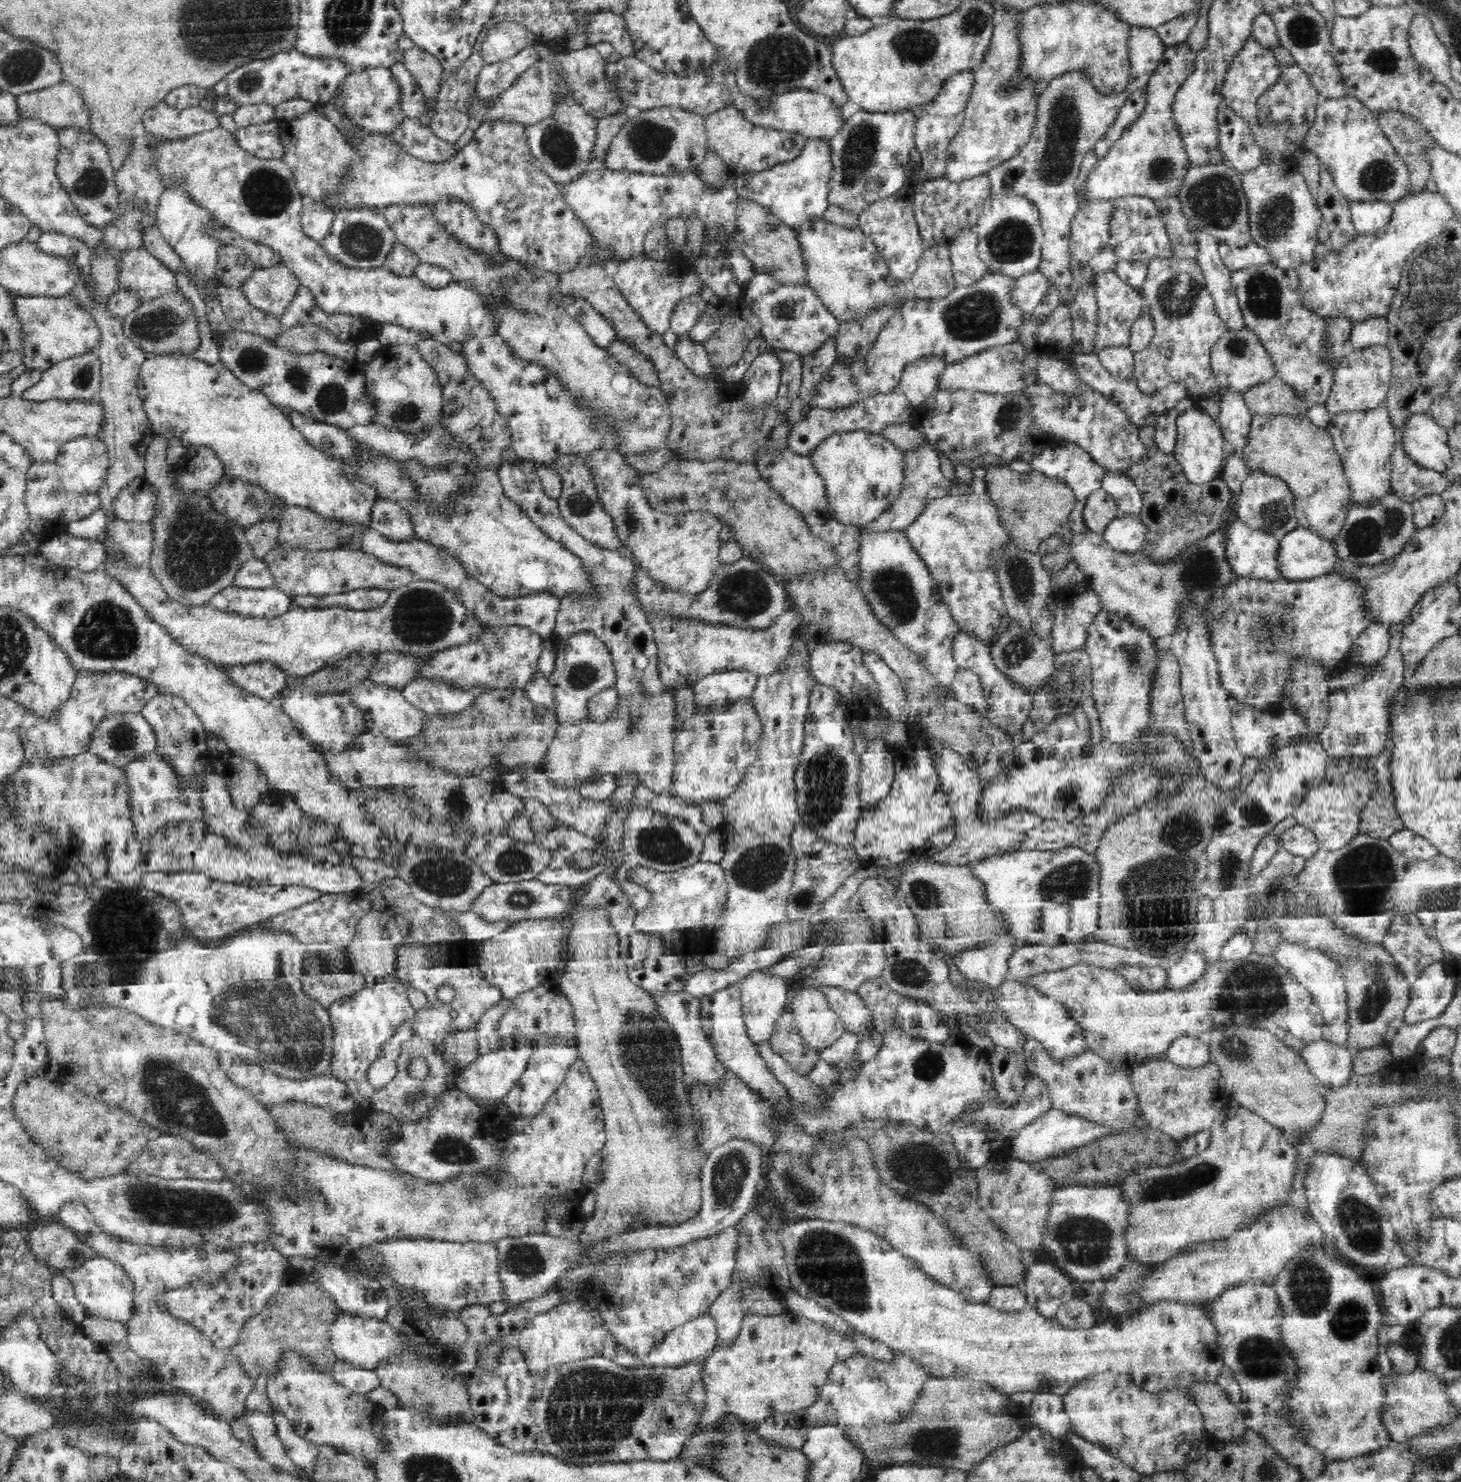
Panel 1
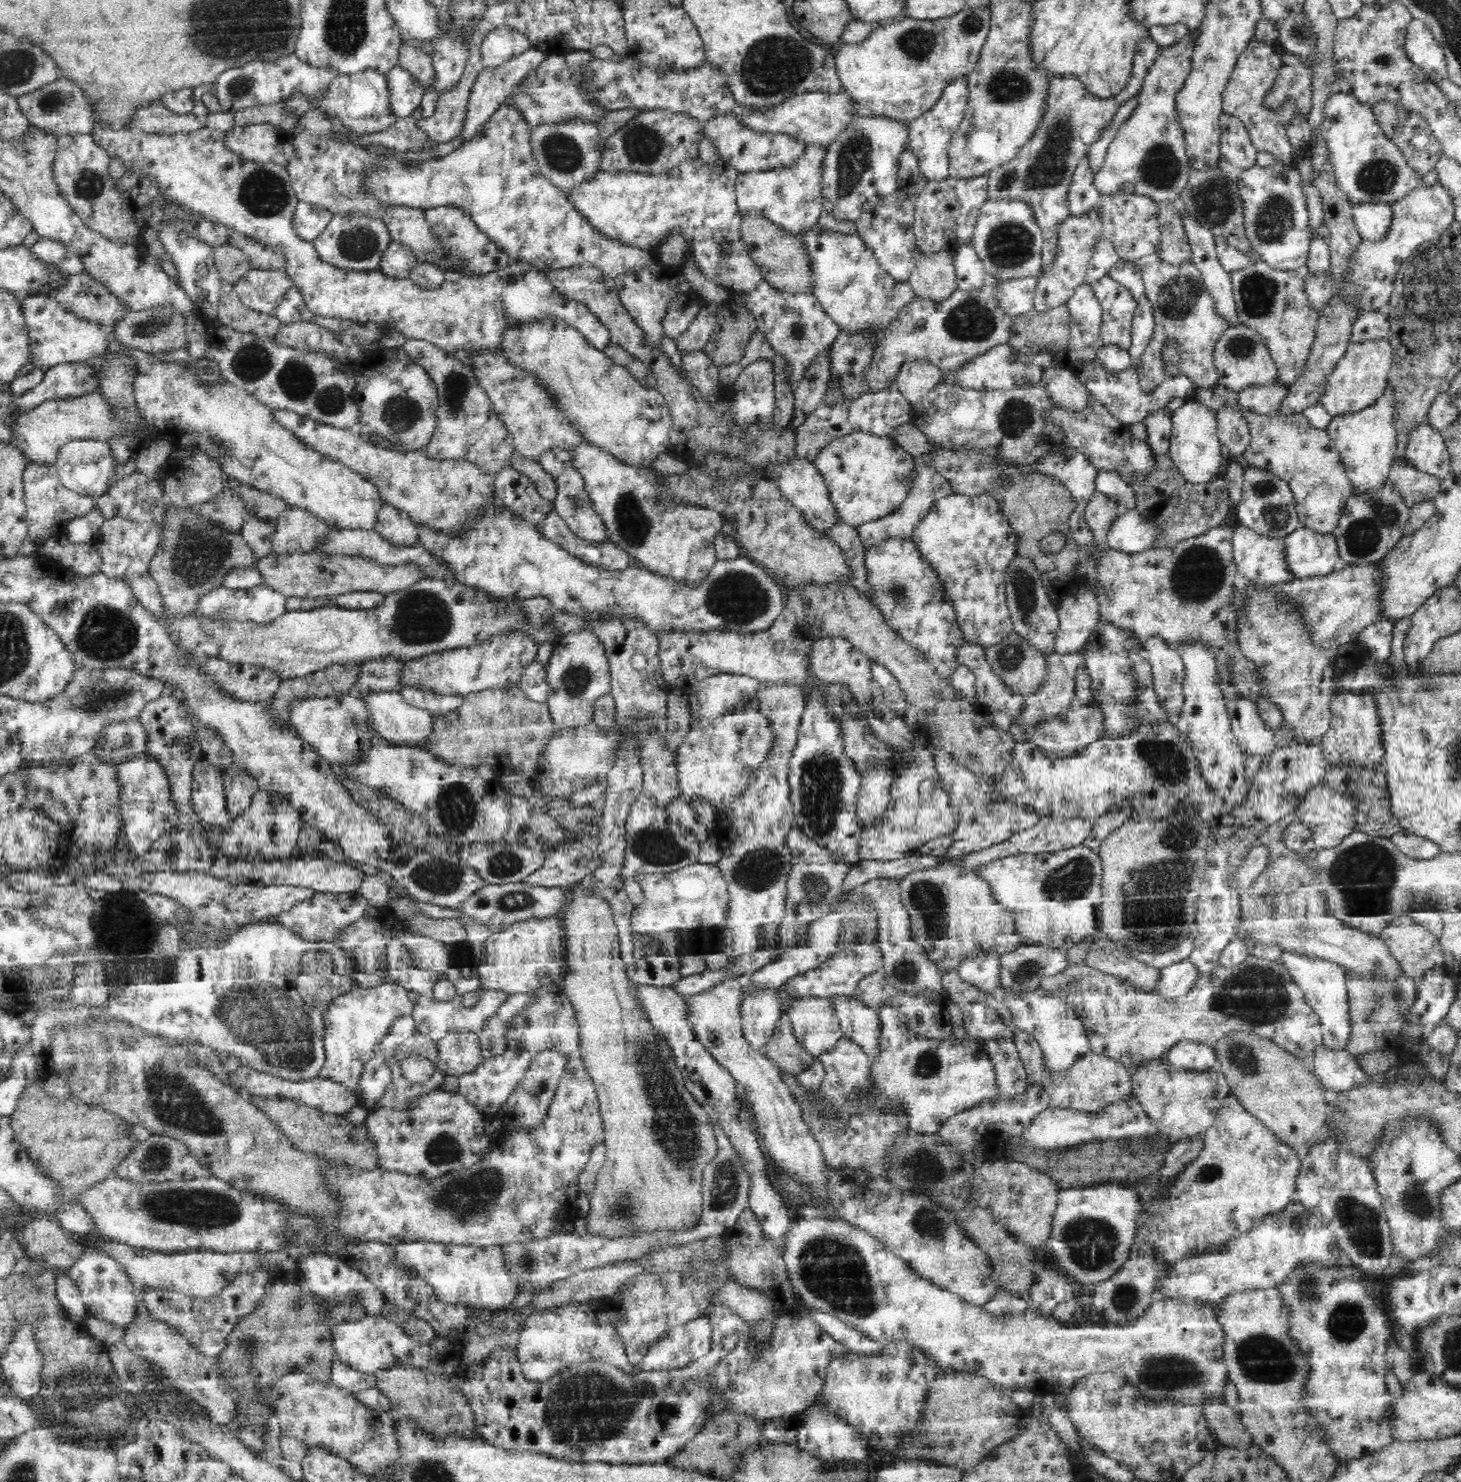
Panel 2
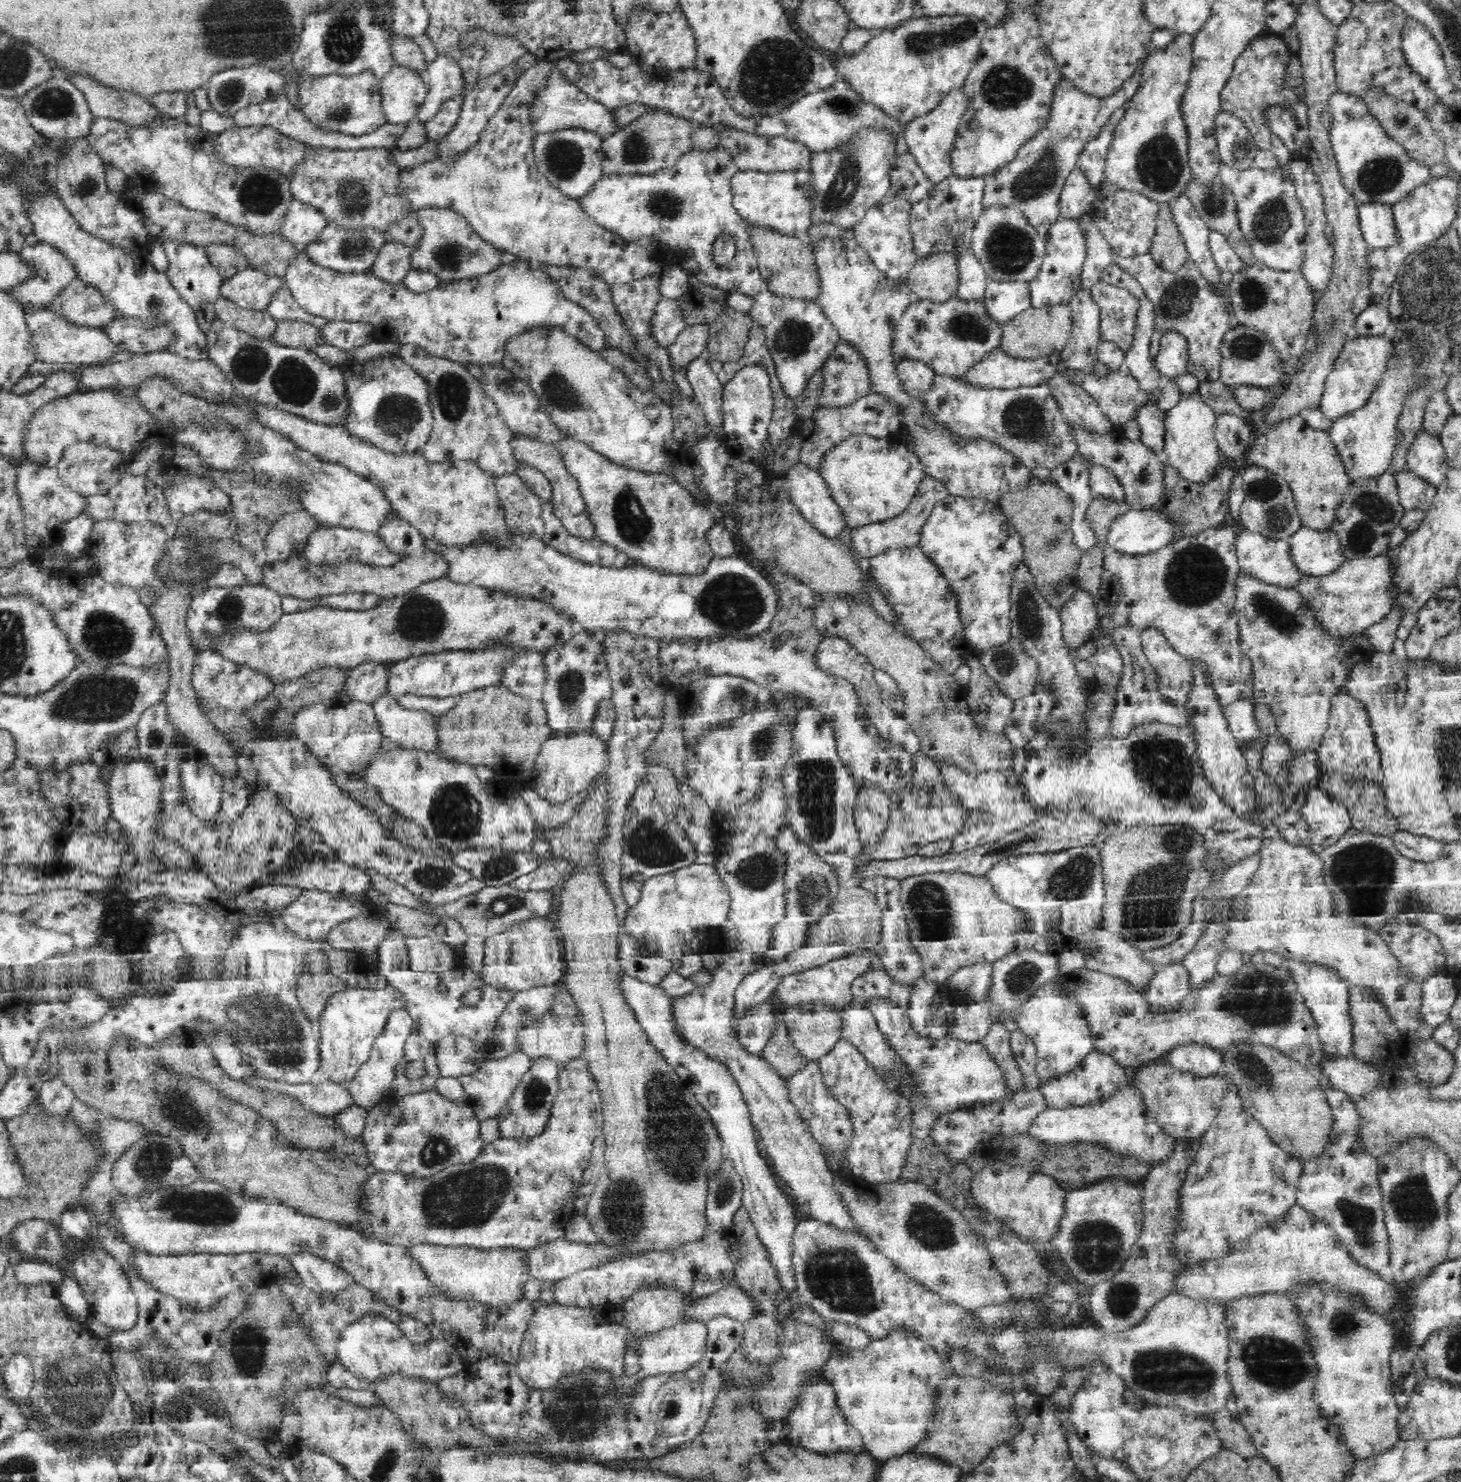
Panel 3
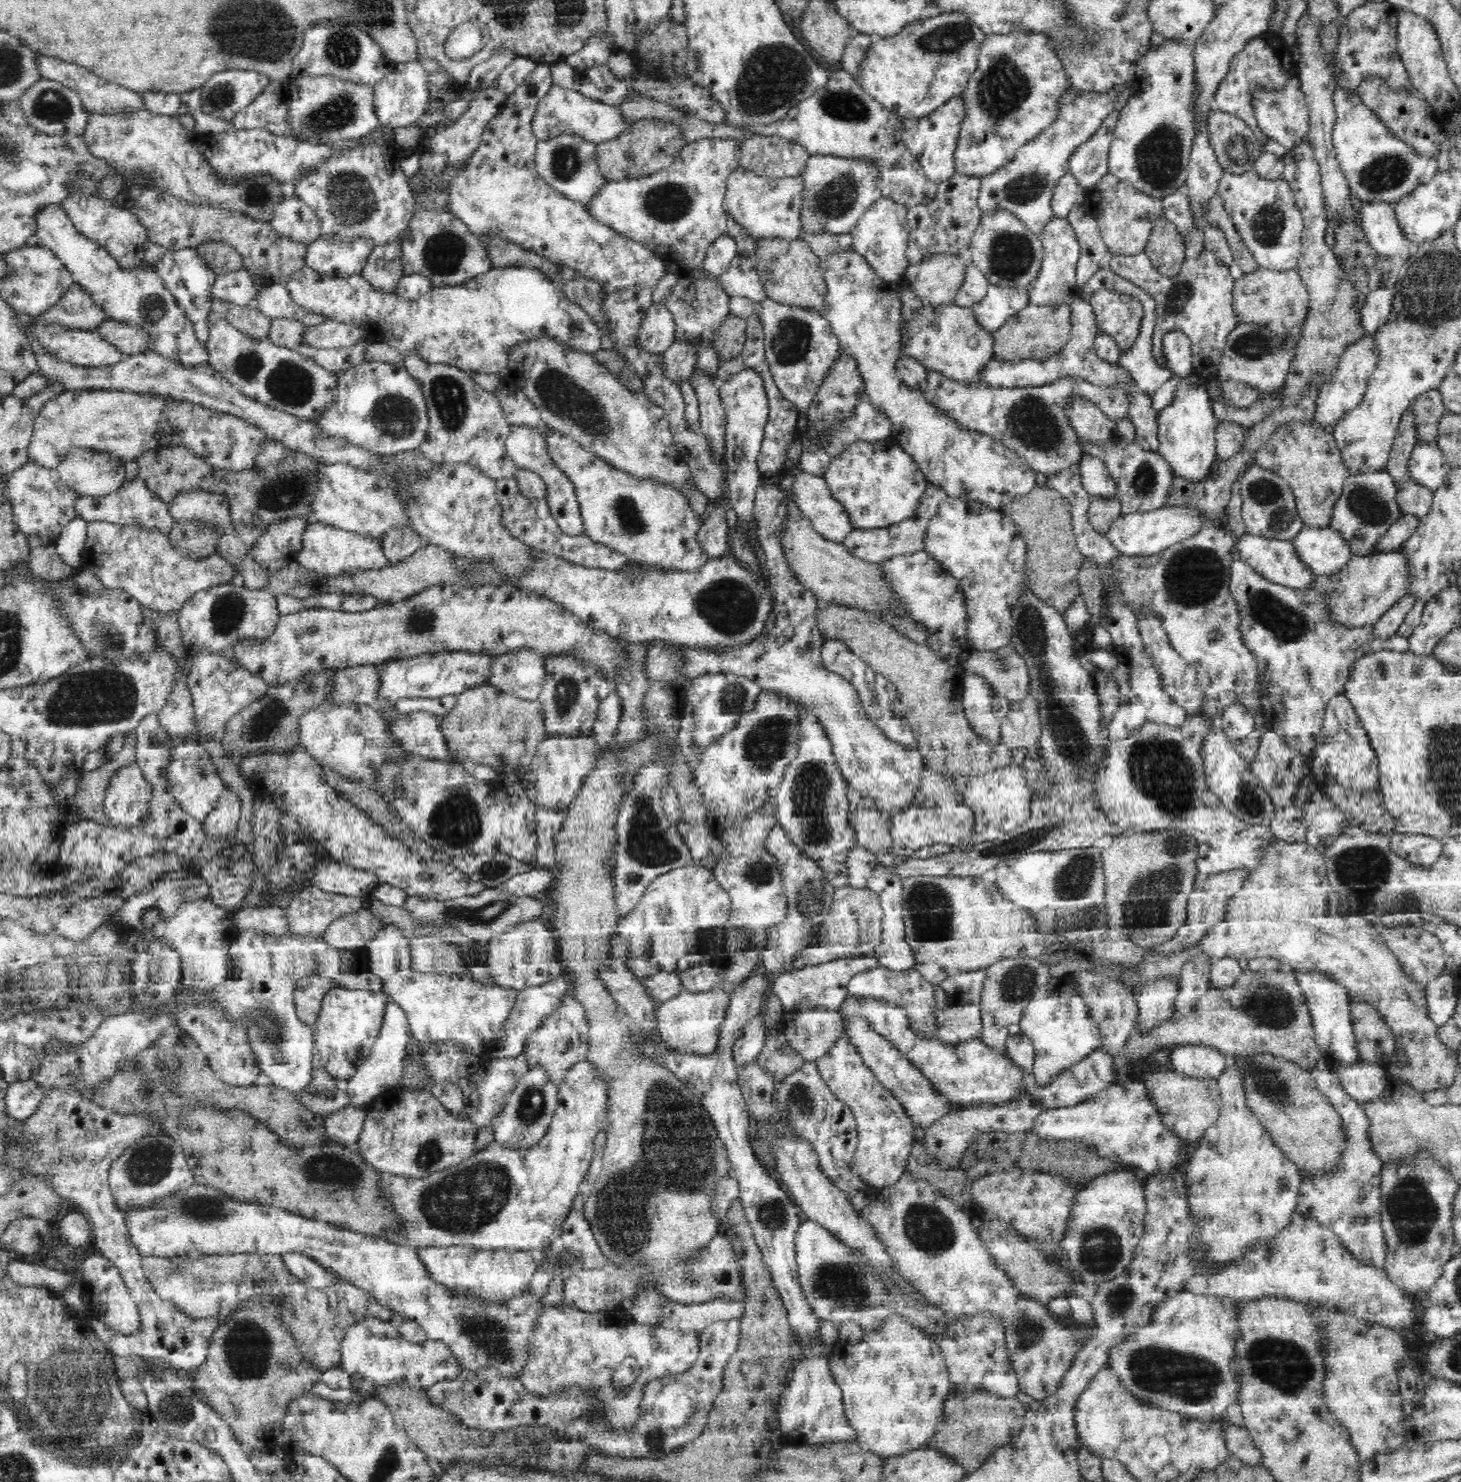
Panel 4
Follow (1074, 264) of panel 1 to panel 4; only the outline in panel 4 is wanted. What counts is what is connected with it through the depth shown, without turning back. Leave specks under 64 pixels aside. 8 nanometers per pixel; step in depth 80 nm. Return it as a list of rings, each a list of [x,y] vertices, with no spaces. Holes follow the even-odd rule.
[[[1131,83],[1117,86],[1106,95],[1094,92],[1080,92],[1073,87],[1066,88],[1057,100],[1057,115],[1054,122],[1047,126],[1034,140],[1024,143],[1016,151],[1015,157],[1002,168],[992,174],[980,178],[980,196],[978,206],[983,213],[993,210],[1008,210],[1034,234],[1042,236],[1042,232],[1055,217],[1052,208],[1054,188],[1058,180],[1070,173],[1070,158],[1080,144],[1088,142],[1105,118],[1114,111],[1120,111],[1134,95]]]

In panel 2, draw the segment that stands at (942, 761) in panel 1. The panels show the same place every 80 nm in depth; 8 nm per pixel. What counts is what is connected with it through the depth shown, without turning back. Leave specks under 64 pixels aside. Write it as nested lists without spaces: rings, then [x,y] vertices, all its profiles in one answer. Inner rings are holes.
[[[931,748],[935,760],[935,767],[941,778],[943,789],[948,793],[951,807],[957,811],[958,824],[955,831],[951,834],[953,836],[953,843],[946,849],[943,855],[939,856],[941,862],[952,862],[952,860],[964,860],[968,854],[972,852],[978,852],[978,850],[984,850],[984,848],[990,848],[993,844],[1000,844],[1004,840],[1010,840],[1014,834],[1028,828],[1032,828],[1039,822],[1040,816],[1032,810],[1032,808],[1026,808],[1026,806],[1012,806],[1012,804],[996,804],[992,806],[992,800],[994,800],[994,782],[995,778],[983,778],[976,774],[974,771],[962,766],[959,758],[944,749]]]

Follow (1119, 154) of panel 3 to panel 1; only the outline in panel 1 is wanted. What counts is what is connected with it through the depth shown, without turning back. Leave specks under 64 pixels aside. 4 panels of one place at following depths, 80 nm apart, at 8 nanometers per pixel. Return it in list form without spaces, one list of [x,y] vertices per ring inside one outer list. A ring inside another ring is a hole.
[[[1187,42],[1167,46],[1153,75],[1146,95],[1146,110],[1140,118],[1122,132],[1122,138],[1112,144],[1105,157],[1085,176],[1081,198],[1090,201],[1110,201],[1125,196],[1147,196],[1153,200],[1178,195],[1187,173],[1187,152],[1175,127],[1171,106],[1176,92],[1195,69],[1196,53]]]

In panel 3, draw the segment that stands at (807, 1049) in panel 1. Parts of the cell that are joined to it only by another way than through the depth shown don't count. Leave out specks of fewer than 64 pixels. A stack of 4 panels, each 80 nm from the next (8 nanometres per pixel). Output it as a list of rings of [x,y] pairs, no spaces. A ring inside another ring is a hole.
[[[780,1021],[775,1026],[770,1042],[764,1048],[761,1056],[768,1060],[784,1079],[794,1076],[794,1073],[806,1068],[810,1062],[808,1057],[803,1056],[802,1052],[795,1048],[788,1025],[784,1021]]]

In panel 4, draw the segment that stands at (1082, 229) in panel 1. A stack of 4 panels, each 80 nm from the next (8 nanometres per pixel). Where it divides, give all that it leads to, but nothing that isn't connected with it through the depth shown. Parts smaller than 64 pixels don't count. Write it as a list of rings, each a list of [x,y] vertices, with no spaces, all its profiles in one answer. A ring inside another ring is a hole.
[[[1055,216],[1049,224],[1046,224],[1040,240],[1044,247],[1044,256],[1038,276],[1027,284],[1029,304],[1034,306],[1070,304],[1079,295],[1080,290],[1076,280],[1080,241],[1076,237],[1075,229],[1066,218]]]

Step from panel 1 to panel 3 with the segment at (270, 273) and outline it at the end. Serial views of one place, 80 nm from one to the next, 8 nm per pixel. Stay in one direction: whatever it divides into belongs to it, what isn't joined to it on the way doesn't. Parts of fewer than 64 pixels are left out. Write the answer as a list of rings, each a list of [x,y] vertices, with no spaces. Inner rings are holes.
[[[248,267],[232,278],[224,279],[221,296],[228,297],[245,309],[268,311],[278,290],[286,287],[285,277]]]

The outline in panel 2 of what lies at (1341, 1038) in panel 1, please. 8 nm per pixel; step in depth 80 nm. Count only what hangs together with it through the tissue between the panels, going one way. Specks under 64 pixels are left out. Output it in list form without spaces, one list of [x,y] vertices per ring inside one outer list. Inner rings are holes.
[[[1293,950],[1283,951],[1279,956],[1279,961],[1289,972],[1293,982],[1304,991],[1308,1004],[1318,1013],[1323,1045],[1334,1050],[1346,1049],[1351,1033],[1351,1016],[1345,969],[1340,964],[1326,960],[1324,957],[1293,952]]]

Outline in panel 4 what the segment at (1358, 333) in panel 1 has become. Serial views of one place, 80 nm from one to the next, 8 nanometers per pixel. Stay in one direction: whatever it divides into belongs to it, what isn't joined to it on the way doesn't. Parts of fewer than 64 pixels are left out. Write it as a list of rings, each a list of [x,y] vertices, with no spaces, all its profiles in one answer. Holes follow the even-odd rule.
[[[1373,275],[1368,287],[1370,287],[1370,294],[1360,311],[1359,326],[1363,328],[1365,336],[1374,337],[1374,334],[1378,334],[1378,328],[1386,324],[1388,316],[1391,314],[1393,287],[1388,288],[1379,284],[1378,279]]]

